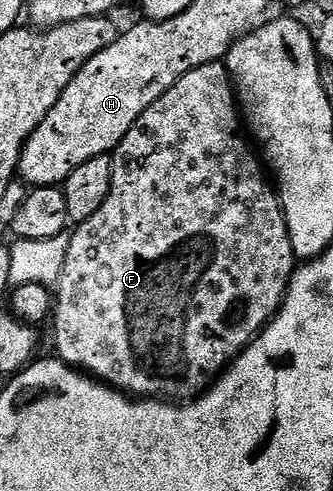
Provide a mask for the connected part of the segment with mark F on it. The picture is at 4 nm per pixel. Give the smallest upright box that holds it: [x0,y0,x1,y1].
[51,62,298,397]

